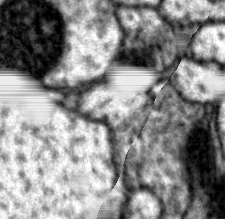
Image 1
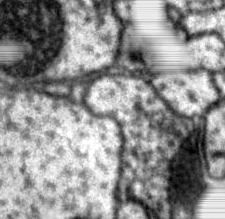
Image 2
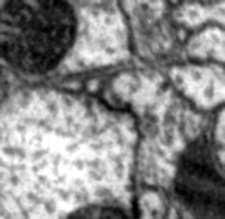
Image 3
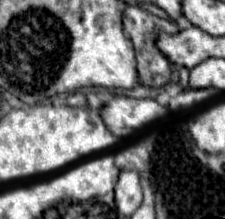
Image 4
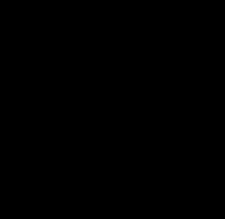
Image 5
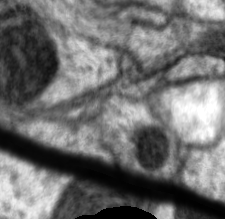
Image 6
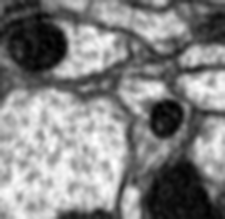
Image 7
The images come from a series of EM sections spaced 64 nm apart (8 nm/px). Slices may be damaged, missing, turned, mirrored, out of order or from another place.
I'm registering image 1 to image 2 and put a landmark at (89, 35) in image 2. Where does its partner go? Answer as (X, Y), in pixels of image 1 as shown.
(91, 45)

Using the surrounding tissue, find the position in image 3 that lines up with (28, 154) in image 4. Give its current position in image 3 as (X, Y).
(30, 139)

